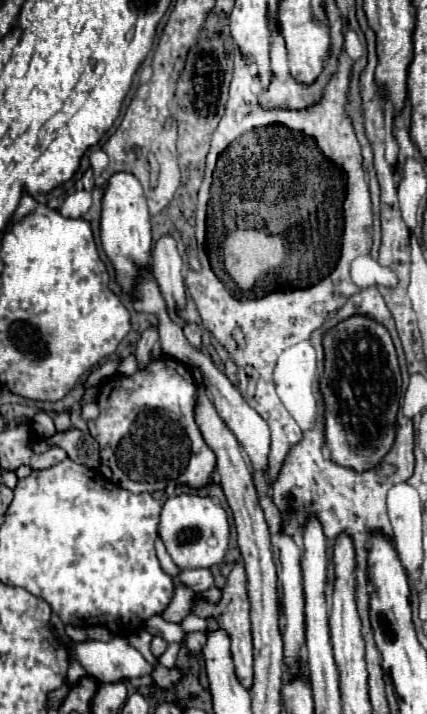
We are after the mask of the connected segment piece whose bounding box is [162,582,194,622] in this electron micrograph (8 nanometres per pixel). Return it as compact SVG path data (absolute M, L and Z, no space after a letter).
M178 582L176 590L174 590L174 596L172 596L172 602L162 612L162 616L166 620L170 620L170 622L182 622L182 618L190 614L192 600L194 600L194 592L190 588L186 588L184 584Z

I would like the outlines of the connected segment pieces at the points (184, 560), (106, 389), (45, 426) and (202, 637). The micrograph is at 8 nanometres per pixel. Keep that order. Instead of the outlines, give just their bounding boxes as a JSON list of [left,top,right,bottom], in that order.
[[158,494,230,570],[88,356,216,492],[32,412,56,436],[186,632,206,657]]

